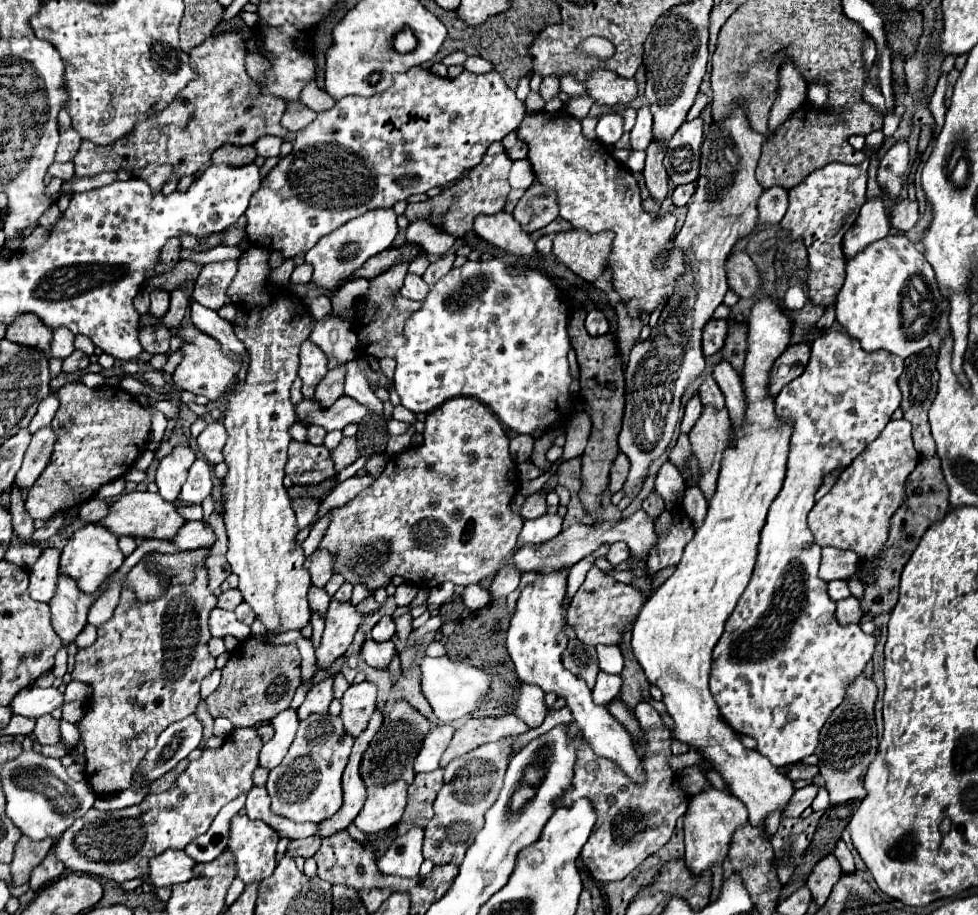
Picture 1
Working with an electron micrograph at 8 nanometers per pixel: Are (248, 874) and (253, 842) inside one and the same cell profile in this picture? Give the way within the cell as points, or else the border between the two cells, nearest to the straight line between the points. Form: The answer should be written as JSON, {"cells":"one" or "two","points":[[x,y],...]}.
{"cells":"one","points":[[252,874]]}

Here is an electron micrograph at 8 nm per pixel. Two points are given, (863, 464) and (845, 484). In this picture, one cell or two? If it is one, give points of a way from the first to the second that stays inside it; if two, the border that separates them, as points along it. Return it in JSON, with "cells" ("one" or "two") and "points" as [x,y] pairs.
{"cells":"one","points":[[846,485]]}

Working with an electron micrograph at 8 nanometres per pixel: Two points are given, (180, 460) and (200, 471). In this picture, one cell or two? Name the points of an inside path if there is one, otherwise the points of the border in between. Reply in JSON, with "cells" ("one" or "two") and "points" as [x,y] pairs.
{"cells":"two","points":[[176,503],[176,499],[178,498],[179,492],[182,490],[183,484],[186,482],[190,467],[199,456]]}

